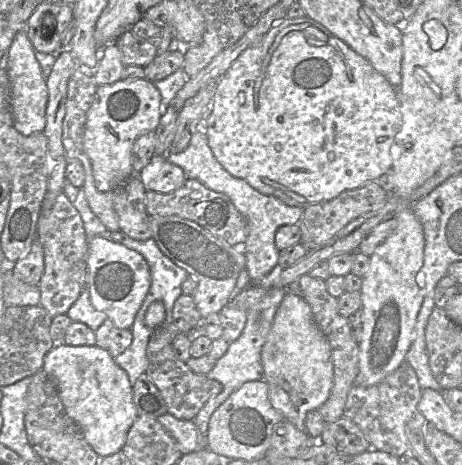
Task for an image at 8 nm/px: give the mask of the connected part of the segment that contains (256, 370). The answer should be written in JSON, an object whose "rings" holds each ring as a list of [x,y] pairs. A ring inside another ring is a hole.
{"rings":[[[277,264],[259,283],[251,282],[246,268],[244,268],[238,276],[236,291],[245,289],[249,285],[258,285],[268,290],[260,301],[246,311],[247,320],[241,335],[235,341],[229,343],[225,354],[216,362],[213,369],[206,374],[209,379],[220,382],[223,385],[223,390],[217,396],[209,398],[193,420],[197,427],[199,437],[205,438],[202,440],[203,447],[206,446],[209,421],[214,411],[244,383],[262,380],[264,378],[264,370],[261,363],[261,349],[271,329],[275,313],[287,292],[287,288],[277,287],[277,281],[282,271],[283,268]]]}

